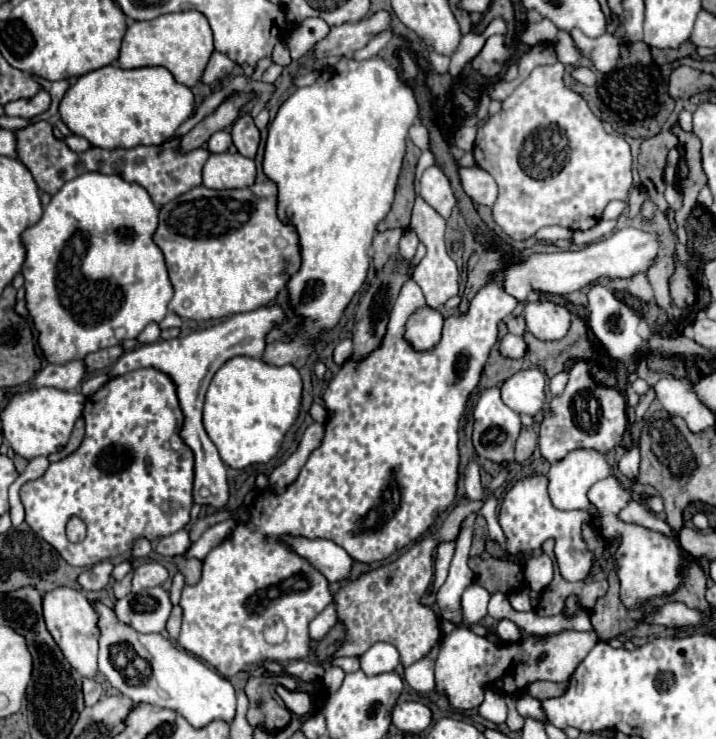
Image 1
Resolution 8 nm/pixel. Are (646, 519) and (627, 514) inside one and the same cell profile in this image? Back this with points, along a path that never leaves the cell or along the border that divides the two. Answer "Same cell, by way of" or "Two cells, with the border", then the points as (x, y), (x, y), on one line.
Same cell, by way of (636, 513)

